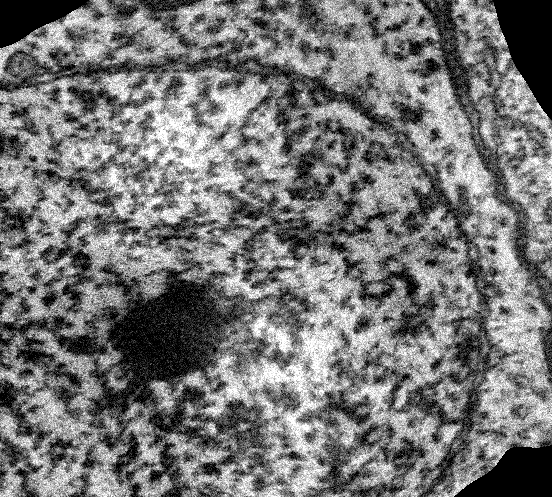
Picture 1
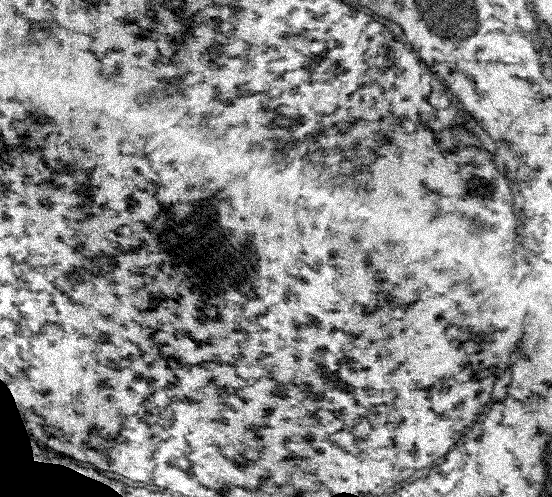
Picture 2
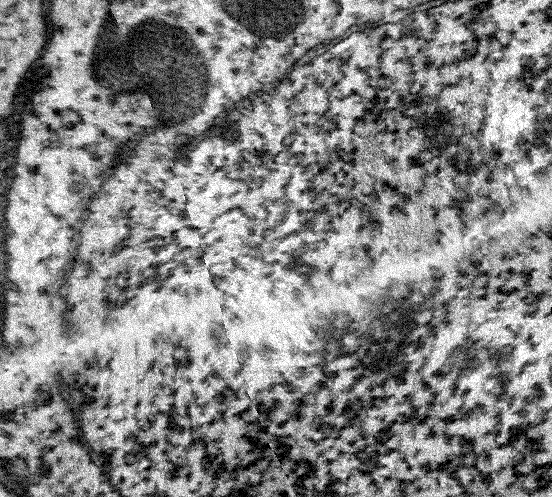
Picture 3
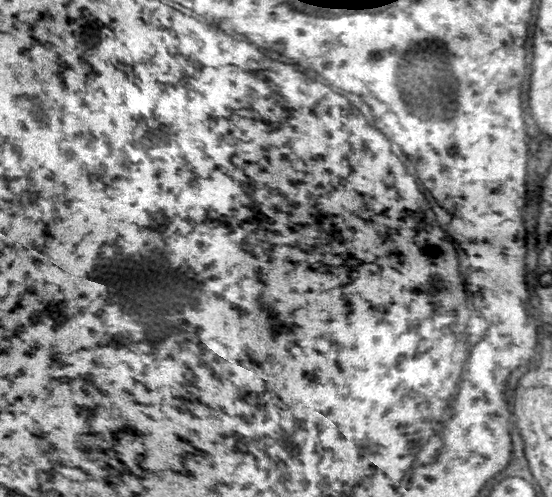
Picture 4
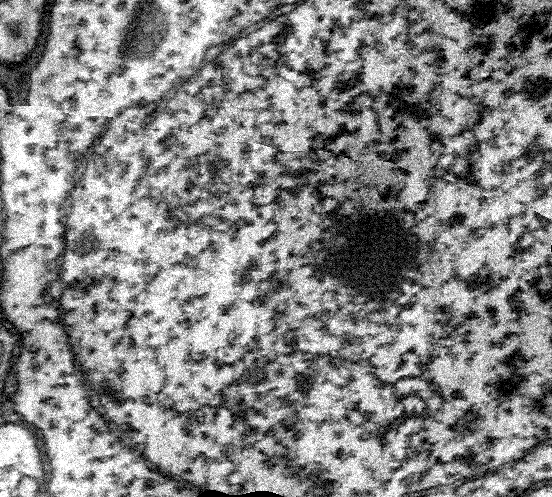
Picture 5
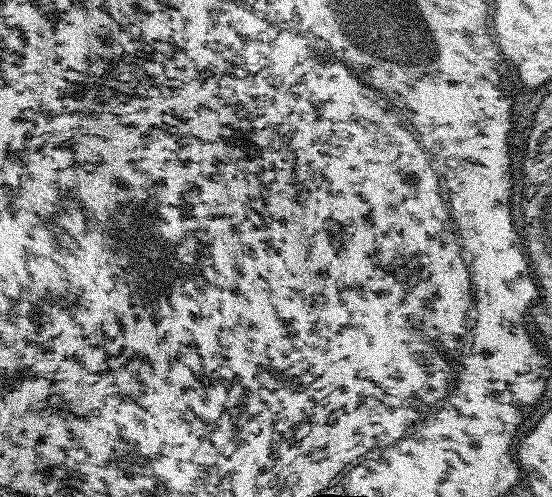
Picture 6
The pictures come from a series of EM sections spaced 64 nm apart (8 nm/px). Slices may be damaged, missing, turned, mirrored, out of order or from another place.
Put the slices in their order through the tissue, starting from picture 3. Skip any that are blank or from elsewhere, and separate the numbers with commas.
3, 6, 2, 4, 5, 1

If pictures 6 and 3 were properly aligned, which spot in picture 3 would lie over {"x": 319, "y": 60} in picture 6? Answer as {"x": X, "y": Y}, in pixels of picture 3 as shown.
{"x": 231, "y": 130}

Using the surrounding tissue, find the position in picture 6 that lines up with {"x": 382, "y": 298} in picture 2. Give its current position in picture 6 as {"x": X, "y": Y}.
{"x": 328, "y": 297}

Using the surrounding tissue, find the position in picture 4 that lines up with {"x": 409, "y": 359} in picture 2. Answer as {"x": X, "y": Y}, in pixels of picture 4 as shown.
{"x": 339, "y": 412}

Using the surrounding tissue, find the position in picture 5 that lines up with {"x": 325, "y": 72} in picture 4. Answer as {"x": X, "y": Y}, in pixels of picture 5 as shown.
{"x": 237, "y": 26}

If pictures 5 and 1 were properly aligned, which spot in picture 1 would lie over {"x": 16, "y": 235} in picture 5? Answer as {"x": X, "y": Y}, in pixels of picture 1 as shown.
{"x": 476, "y": 166}

